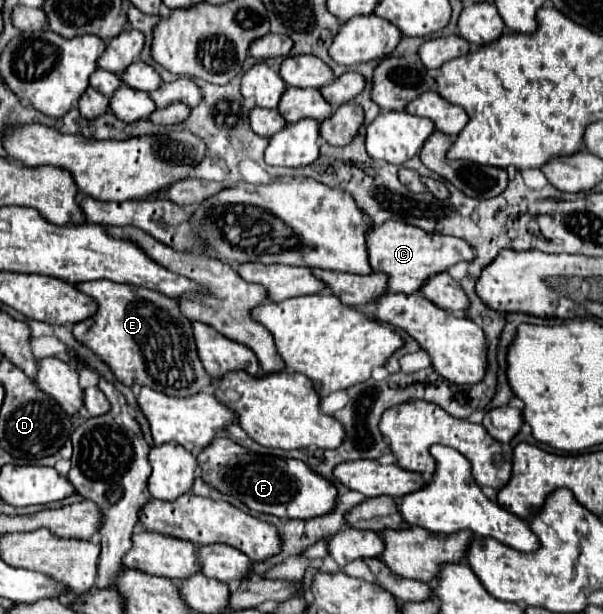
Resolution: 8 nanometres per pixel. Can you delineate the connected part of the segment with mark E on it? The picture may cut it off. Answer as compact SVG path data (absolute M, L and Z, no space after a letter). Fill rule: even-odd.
M110 280L80 282L76 288L92 296L98 310L88 320L74 324L72 334L80 344L90 348L104 364L108 364L122 384L148 386L168 396L192 396L204 386L210 386L210 376L196 354L190 320L180 314L174 298L144 286L118 284Z

